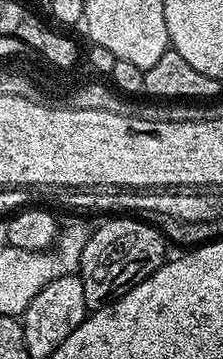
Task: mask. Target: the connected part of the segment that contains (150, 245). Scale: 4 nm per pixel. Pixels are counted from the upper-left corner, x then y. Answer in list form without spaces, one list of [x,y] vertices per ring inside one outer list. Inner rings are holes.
[[[113,216],[90,233],[83,248],[79,277],[83,280],[83,296],[87,296],[90,311],[121,298],[135,284],[147,280],[167,260],[167,239],[156,226],[137,216]]]

